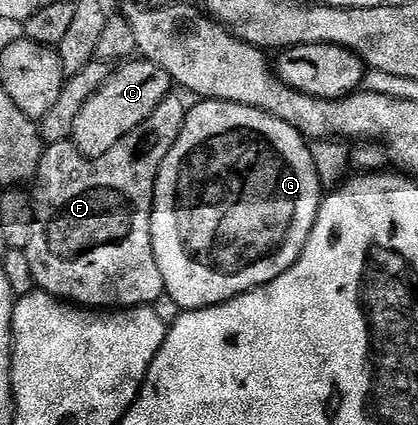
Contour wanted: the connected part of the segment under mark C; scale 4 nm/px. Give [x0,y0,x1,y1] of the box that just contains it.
[70,58,174,160]

